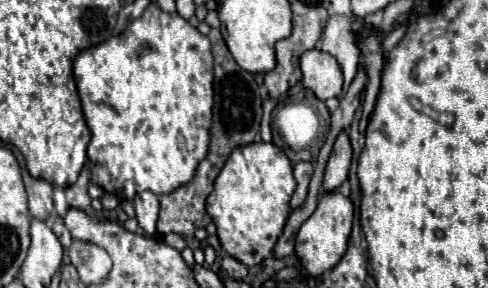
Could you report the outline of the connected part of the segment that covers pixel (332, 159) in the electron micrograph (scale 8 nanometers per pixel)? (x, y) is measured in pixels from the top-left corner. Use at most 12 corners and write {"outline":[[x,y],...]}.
{"outline":[[345,132],[335,140],[323,190],[337,192],[347,180],[351,144]]}

